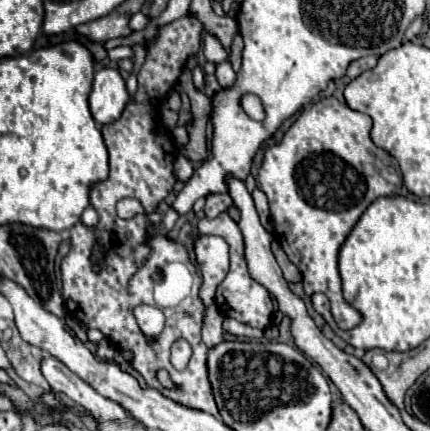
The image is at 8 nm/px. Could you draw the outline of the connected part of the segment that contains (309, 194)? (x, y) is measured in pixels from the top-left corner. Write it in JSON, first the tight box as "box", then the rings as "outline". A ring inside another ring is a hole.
{"box":[258,97,402,329],"outline":[[[336,97],[320,99],[300,113],[280,143],[264,149],[258,171],[258,185],[270,203],[274,237],[300,269],[306,295],[320,291],[330,299],[332,317],[340,329],[354,329],[362,315],[342,297],[338,251],[366,207],[378,197],[398,195],[402,187],[402,175],[392,165],[376,163],[370,127],[368,115],[352,111]],[[382,171],[392,171],[392,175]]]}

